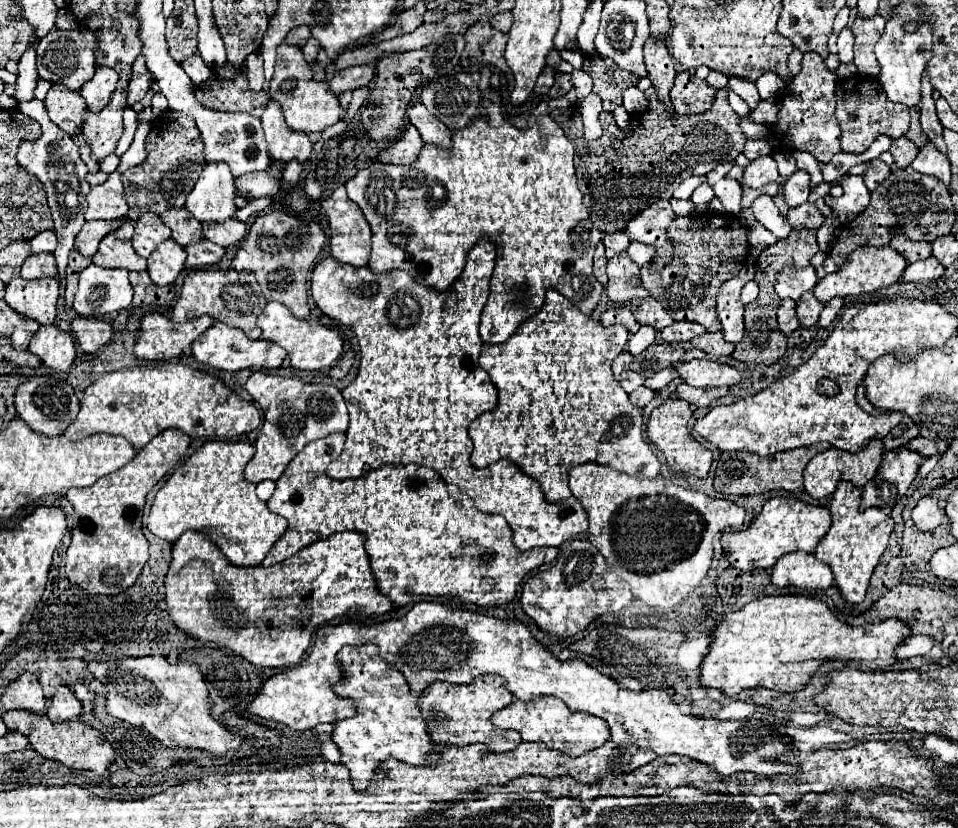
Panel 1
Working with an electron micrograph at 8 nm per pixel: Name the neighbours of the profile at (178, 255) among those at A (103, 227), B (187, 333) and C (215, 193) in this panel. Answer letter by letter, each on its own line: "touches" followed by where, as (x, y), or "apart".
A: apart
B: apart
C: apart

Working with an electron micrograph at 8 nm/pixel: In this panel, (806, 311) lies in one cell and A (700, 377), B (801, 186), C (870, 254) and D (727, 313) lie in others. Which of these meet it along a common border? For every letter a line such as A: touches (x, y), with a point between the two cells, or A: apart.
A: apart
B: apart
C: touches (817, 298)
D: apart

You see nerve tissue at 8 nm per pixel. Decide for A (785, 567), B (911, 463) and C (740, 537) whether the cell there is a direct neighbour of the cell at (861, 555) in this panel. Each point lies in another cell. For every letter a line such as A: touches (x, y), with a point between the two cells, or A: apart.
A: touches (826, 564)
B: touches (873, 506)
C: touches (827, 530)

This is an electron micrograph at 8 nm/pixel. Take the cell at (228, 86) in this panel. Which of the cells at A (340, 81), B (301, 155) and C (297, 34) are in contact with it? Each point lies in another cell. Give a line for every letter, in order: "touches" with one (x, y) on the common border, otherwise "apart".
A: apart
B: touches (264, 108)
C: apart

